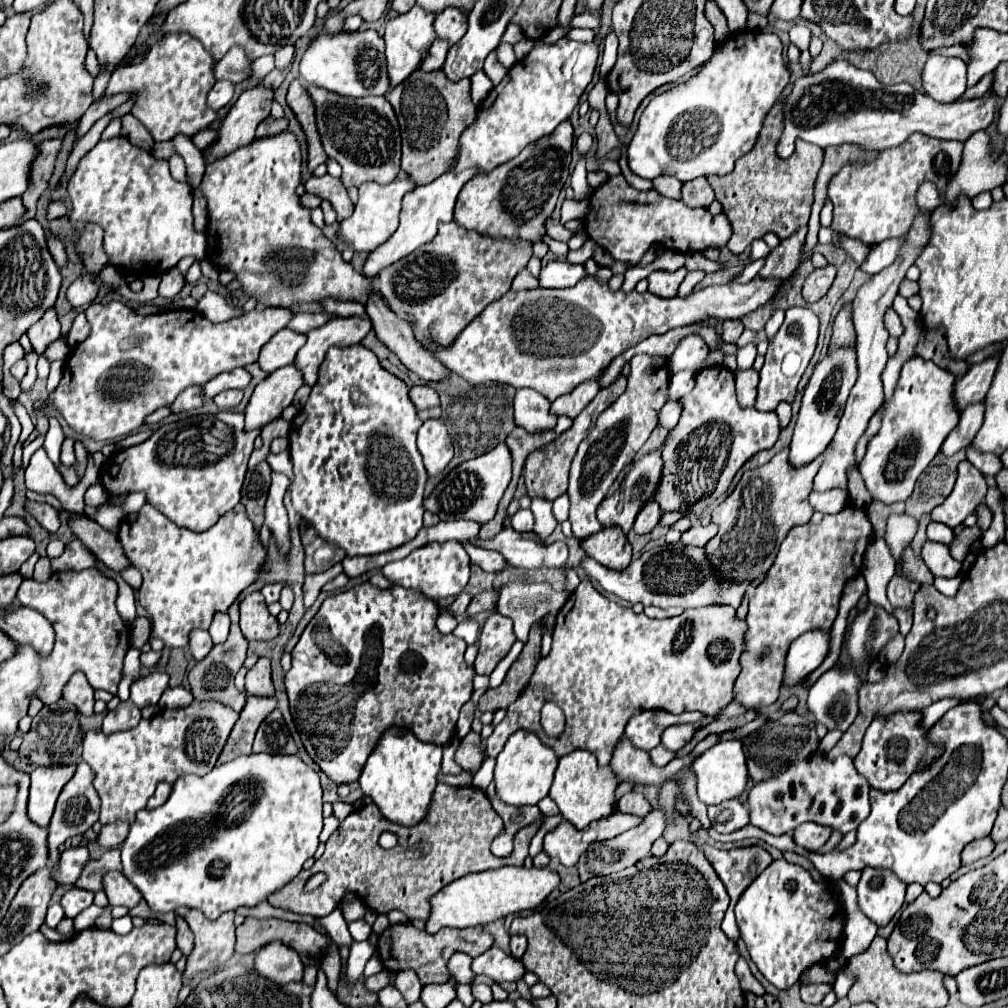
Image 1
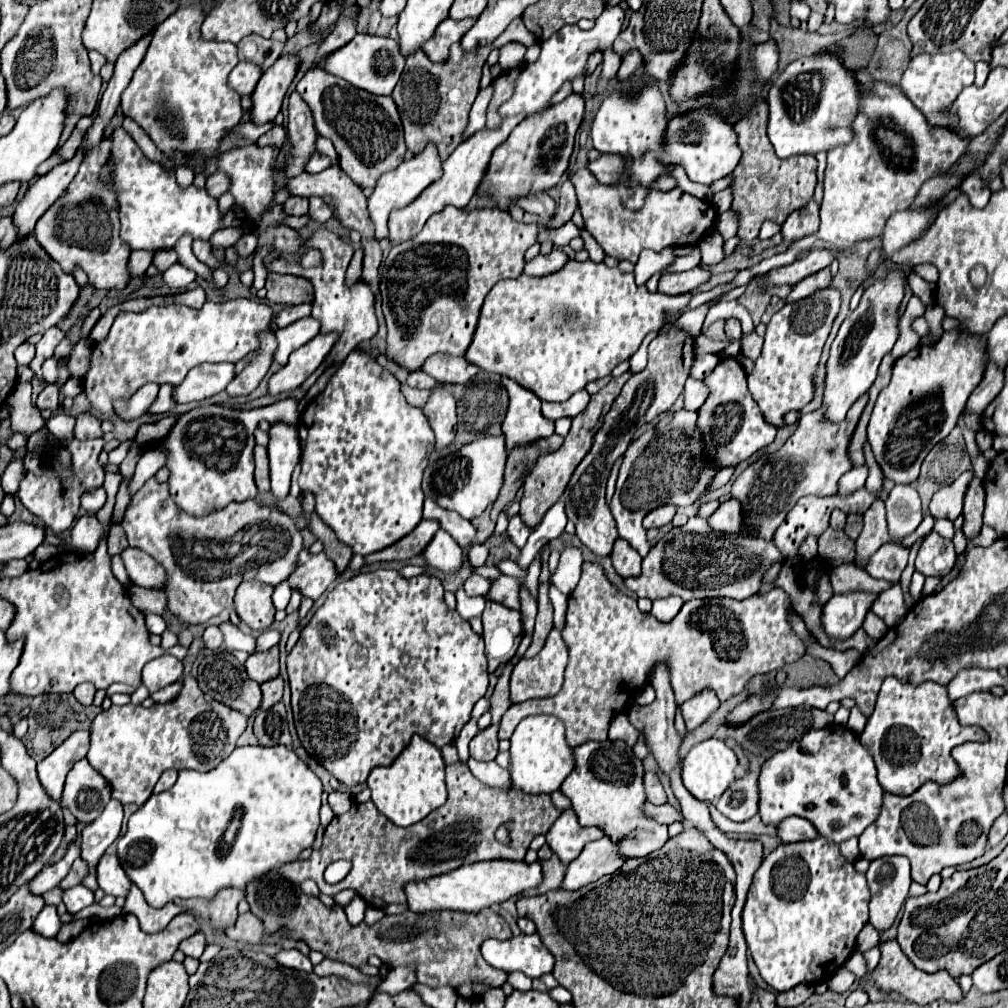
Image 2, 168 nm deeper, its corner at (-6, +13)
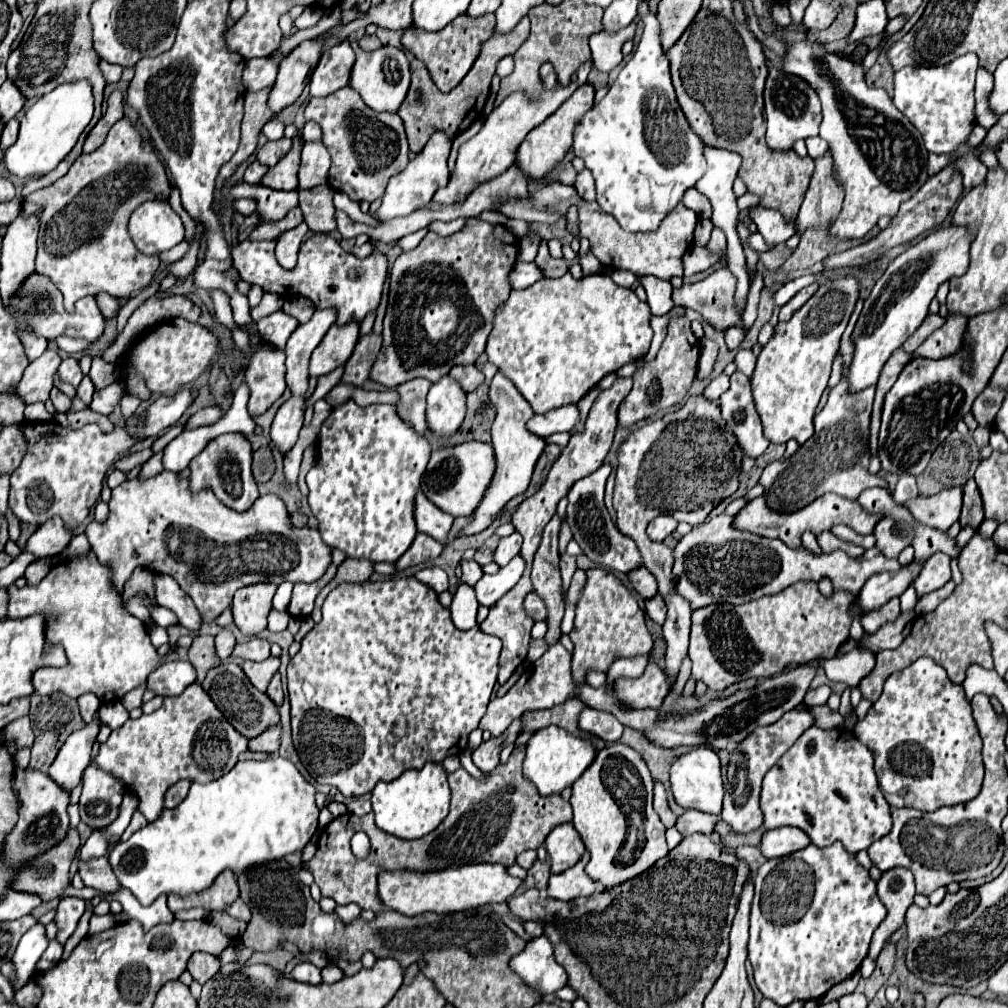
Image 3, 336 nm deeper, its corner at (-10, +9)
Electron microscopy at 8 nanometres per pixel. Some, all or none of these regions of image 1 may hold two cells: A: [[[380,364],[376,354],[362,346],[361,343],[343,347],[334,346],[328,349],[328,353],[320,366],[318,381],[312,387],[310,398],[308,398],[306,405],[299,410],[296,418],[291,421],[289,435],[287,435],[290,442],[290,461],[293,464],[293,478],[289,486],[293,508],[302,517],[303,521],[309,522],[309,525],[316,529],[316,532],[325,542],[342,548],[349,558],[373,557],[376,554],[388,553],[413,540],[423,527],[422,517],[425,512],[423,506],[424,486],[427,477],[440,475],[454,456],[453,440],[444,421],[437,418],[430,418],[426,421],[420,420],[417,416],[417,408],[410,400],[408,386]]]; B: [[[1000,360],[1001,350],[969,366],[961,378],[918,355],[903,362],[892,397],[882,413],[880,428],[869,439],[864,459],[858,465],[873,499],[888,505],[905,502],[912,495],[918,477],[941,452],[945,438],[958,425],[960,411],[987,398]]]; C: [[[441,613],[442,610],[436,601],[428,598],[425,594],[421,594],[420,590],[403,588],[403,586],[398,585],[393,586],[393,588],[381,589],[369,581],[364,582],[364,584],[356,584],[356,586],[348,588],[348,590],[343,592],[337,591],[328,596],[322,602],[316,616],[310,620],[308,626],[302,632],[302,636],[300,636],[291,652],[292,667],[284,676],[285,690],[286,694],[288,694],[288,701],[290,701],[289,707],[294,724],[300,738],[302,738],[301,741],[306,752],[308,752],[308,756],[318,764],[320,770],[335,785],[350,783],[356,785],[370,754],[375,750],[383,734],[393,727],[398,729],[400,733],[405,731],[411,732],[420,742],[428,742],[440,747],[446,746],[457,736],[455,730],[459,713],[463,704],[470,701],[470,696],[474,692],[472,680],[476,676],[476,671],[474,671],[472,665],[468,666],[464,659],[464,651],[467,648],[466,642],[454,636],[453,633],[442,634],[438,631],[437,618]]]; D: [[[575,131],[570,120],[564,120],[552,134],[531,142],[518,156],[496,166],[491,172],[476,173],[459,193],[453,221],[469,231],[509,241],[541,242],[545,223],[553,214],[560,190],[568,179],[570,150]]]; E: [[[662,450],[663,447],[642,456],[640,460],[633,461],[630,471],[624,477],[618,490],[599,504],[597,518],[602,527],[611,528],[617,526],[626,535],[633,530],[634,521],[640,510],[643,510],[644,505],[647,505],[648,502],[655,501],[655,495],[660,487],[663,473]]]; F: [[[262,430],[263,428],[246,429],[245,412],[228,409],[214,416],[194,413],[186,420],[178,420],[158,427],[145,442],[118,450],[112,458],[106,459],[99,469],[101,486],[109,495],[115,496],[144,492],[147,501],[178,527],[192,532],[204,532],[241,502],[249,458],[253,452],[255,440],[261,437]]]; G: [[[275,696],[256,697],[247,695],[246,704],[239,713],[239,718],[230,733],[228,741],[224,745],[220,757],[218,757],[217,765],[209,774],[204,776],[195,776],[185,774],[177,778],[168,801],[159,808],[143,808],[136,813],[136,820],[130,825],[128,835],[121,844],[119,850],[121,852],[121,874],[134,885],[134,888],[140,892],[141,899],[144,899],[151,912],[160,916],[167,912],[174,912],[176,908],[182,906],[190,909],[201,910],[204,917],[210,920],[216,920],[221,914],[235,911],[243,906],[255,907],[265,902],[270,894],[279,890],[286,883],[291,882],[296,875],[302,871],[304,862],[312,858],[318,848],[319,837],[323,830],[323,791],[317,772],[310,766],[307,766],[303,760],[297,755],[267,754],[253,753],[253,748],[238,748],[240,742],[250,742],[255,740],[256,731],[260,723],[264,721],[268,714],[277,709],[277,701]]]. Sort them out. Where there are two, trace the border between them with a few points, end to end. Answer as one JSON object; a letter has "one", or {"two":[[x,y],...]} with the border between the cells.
{"A":{"two":[[423,421],[417,429],[416,447],[428,475]]},"B":{"two":[[957,378],[953,385],[953,399],[959,411]]},"C":"one","D":"one","E":"one","F":"one","G":{"two":[[251,754],[238,755],[217,765]]}}

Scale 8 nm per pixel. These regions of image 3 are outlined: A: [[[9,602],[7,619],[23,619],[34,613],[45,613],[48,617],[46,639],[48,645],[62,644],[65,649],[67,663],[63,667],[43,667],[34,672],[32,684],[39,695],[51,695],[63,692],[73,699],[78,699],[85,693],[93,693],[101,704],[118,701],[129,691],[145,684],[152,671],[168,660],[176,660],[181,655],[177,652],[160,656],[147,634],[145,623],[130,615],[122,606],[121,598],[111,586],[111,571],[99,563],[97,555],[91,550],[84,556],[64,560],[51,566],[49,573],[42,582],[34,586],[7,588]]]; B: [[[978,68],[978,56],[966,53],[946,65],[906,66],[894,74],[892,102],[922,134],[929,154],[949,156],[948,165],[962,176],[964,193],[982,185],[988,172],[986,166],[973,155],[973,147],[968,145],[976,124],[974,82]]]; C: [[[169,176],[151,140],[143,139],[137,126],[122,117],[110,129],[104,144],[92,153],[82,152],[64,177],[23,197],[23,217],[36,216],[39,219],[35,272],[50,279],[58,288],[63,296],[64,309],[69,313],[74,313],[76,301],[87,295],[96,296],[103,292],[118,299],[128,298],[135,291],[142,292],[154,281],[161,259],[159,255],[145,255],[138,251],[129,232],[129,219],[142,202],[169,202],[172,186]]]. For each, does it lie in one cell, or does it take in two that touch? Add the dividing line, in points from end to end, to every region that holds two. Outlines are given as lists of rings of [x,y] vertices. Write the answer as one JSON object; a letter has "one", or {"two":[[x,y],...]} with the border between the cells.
{"A":"one","B":"one","C":"one"}

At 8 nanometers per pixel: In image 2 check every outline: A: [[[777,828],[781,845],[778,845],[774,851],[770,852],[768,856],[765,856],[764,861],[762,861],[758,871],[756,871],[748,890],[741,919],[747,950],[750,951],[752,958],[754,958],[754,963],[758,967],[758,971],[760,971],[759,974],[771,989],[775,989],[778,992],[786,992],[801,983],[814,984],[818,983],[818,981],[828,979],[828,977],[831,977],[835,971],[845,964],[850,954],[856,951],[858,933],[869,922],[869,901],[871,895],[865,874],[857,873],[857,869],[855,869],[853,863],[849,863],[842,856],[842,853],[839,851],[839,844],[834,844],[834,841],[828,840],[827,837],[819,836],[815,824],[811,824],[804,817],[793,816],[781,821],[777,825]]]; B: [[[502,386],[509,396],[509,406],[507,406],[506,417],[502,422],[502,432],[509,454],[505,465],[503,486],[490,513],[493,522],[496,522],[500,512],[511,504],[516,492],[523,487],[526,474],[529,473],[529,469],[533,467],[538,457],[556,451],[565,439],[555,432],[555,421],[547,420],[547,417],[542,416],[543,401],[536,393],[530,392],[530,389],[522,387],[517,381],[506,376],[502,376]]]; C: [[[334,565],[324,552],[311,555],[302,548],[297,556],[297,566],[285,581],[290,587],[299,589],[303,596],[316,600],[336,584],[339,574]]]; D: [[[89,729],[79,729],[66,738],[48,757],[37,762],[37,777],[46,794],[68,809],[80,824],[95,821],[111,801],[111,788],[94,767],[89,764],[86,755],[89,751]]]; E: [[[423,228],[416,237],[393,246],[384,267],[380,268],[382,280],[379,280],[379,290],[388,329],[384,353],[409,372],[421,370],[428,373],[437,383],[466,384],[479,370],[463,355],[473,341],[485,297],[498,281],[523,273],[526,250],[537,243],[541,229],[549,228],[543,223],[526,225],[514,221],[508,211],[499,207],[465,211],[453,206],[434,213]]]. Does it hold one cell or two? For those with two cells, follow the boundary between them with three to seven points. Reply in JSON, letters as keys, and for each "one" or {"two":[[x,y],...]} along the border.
{"A":{"two":[[818,836],[807,840],[781,843]]},"B":{"two":[[555,432],[549,436],[535,439],[524,446],[515,446],[509,452]]},"C":"one","D":{"two":[[85,758],[82,757],[68,771],[64,779],[59,802]]},"E":{"two":[[462,356],[438,352],[430,355],[422,363],[421,369]]}}

